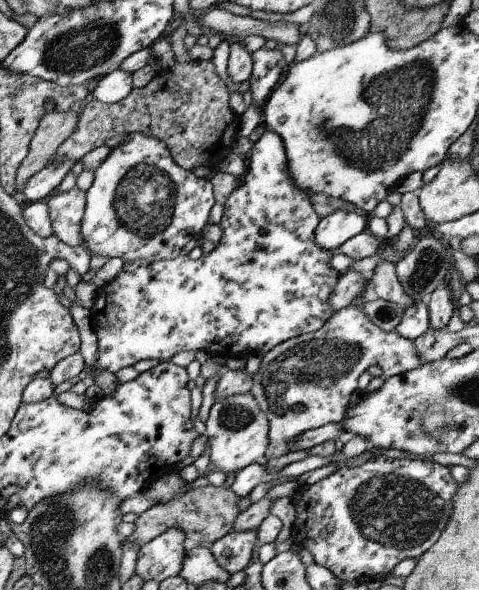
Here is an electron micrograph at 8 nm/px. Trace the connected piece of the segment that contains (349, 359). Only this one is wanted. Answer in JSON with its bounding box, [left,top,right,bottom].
[249,307,426,458]

